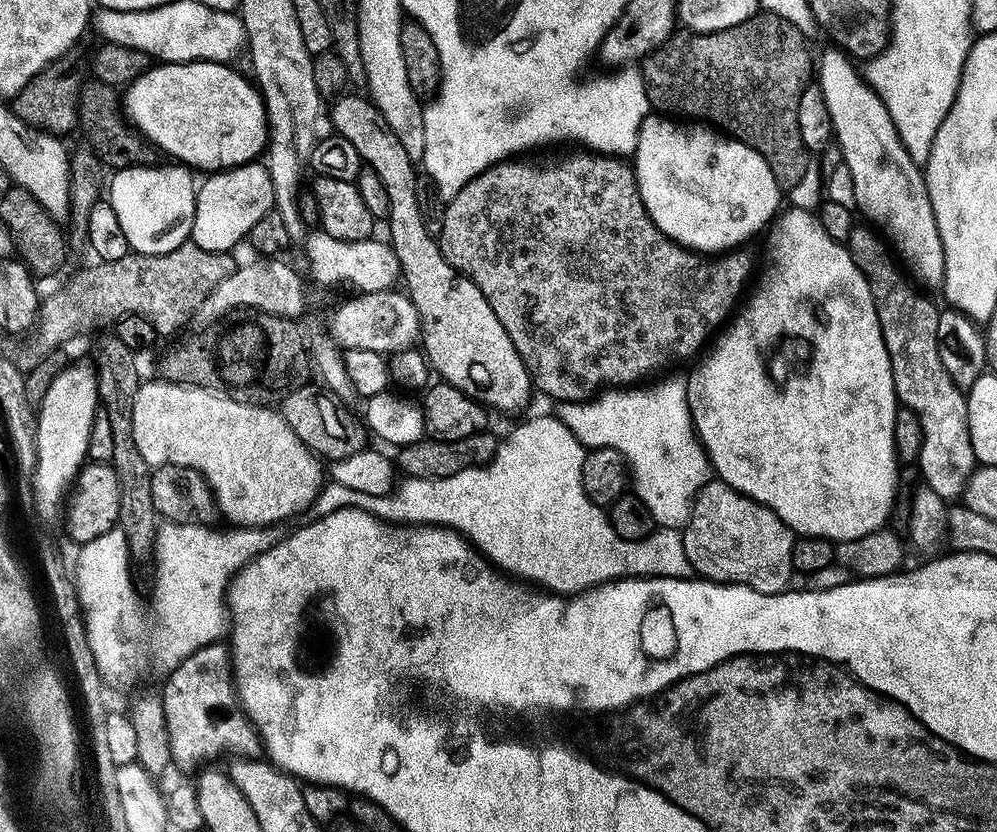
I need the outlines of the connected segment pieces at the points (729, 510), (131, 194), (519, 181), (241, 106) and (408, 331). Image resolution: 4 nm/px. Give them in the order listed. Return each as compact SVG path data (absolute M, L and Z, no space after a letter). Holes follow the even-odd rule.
M719 478L709 479L707 484L700 487L700 491L696 493L692 502L692 513L688 519L687 524L684 525L684 545L686 546L686 558L690 558L690 566L693 573L697 577L705 580L715 580L725 584L745 584L754 590L758 590L762 594L774 594L775 592L785 591L789 587L788 579L794 576L794 569L792 566L792 547L797 537L794 535L792 529L786 526L786 522L782 522L782 518L778 518L778 514L774 514L774 510L770 510L766 506L759 504L757 500L751 500L749 496L743 496L738 490L734 490L730 485L725 484Z
M168 162L165 168L161 166L137 166L134 168L122 168L115 173L116 176L112 180L112 189L107 189L106 196L110 201L114 214L118 214L118 222L122 226L122 231L126 233L126 242L129 249L133 252L141 252L142 254L170 254L170 250L174 250L178 246L182 246L191 237L192 223L194 222L194 210L196 209L196 190L197 181L192 181L193 173L187 167L177 166L175 163Z
M591 150L572 151L576 152L560 156L557 160L548 160L545 164L524 160L528 158L509 158L492 165L472 179L466 187L455 189L454 195L447 201L448 209L444 212L444 221L440 224L440 232L438 231L440 253L446 258L446 262L450 262L450 266L454 266L454 270L470 278L470 282L474 282L474 286L478 286L478 290L486 296L490 310L494 310L498 322L502 322L506 334L510 334L510 342L514 342L514 350L518 350L530 374L533 389L537 393L545 392L546 395L553 396L556 402L587 400L595 397L605 386L636 386L655 377L659 368L664 368L675 360L684 360L692 355L695 357L709 343L713 333L733 315L738 301L745 295L744 283L748 279L751 281L754 276L752 256L744 252L748 250L704 255L675 244L670 237L662 234L662 230L654 226L642 202L633 165L627 159L605 156ZM583 252L588 260L576 265L576 256Z
M190 60L187 64L160 62L155 66L149 67L148 71L139 76L133 84L127 85L126 91L122 96L124 115L128 117L132 127L145 140L155 144L161 153L169 152L173 156L169 156L173 161L179 162L189 169L197 170L196 168L205 168L205 173L211 174L213 172L223 172L225 168L237 168L243 164L250 164L265 151L268 143L268 113L264 110L264 97L260 95L259 87L247 75L245 76L239 76L232 69L232 66L229 66L227 63L215 60Z
M396 291L360 292L342 301L328 320L327 335L332 343L344 350L374 350L381 354L413 347L421 339L418 310L407 294Z

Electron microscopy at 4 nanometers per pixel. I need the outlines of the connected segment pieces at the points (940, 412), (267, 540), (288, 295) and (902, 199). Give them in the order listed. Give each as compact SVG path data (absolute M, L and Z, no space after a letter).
M853 227L846 247L858 270L862 270L874 298L874 310L890 354L896 399L903 407L909 408L920 423L920 436L924 441L920 447L918 469L924 475L923 483L944 501L952 502L963 495L969 476L978 467L967 430L967 398L960 388L954 386L946 370L942 370L942 362L938 359L938 308L909 279L881 233L868 228Z
M164 522L156 529L155 543L155 561L154 571L156 570L156 580L160 583L160 656L164 660L172 660L171 662L179 662L184 660L188 655L194 654L200 647L206 647L207 644L215 644L221 639L220 635L225 635L226 629L230 624L230 617L226 607L226 593L228 590L228 582L244 567L248 561L253 560L259 552L265 552L274 547L282 538L281 529L276 526L266 528L242 528L232 526L227 529L229 532L219 532L216 526L207 524L174 524Z
M264 256L249 264L233 267L232 272L202 302L198 313L204 322L215 322L237 310L257 310L284 316L288 319L299 317L306 302L306 292L297 272L276 256Z
M831 51L818 56L818 83L822 90L822 98L826 102L826 110L830 110L834 143L841 150L843 167L848 168L854 178L856 208L864 211L865 218L873 220L873 222L868 222L875 225L877 229L883 230L886 236L886 231L888 231L887 239L891 241L894 248L894 243L896 243L895 251L899 259L905 265L912 264L913 273L911 272L911 275L920 276L921 285L929 284L930 287L939 289L944 283L944 247L942 238L938 234L938 226L934 218L932 203L928 197L928 187L924 181L921 165L911 160L882 98L865 81L865 77L859 71L856 73L855 66L857 65L843 51Z

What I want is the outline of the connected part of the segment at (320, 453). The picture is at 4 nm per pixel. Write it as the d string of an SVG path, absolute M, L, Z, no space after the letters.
M293 387L283 397L285 398L284 405L279 405L278 411L286 418L290 430L294 430L298 438L302 438L302 442L309 450L316 453L317 457L331 462L350 458L350 454L358 454L369 447L370 432L359 415L356 417L354 413L340 408L341 401L327 391L319 387L318 389L304 387Z

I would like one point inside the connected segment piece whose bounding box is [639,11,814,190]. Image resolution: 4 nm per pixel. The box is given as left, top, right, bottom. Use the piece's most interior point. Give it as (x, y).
(745, 84)

